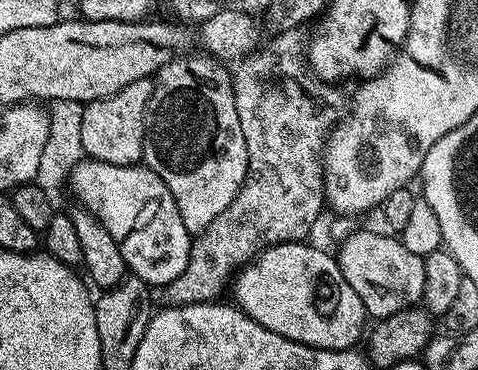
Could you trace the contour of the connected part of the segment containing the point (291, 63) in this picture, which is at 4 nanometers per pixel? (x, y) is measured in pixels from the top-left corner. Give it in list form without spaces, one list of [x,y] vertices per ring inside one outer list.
[[[295,30],[289,34],[279,35],[274,41],[263,43],[256,52],[249,52],[247,56],[243,56],[237,61],[232,68],[232,79],[234,81],[234,97],[236,98],[236,114],[240,114],[240,130],[244,130],[244,146],[248,146],[248,170],[244,182],[240,186],[240,190],[236,194],[236,198],[232,198],[232,206],[228,206],[228,210],[224,210],[224,214],[220,214],[220,218],[216,218],[216,222],[212,222],[212,226],[208,226],[204,231],[197,233],[193,237],[190,245],[190,253],[188,254],[188,266],[184,266],[184,274],[180,274],[180,278],[176,278],[172,283],[165,285],[167,305],[175,304],[209,304],[217,301],[222,291],[227,291],[228,285],[233,281],[234,277],[250,263],[255,260],[265,248],[271,248],[277,244],[293,244],[302,242],[307,239],[306,236],[314,228],[314,223],[318,220],[318,215],[324,209],[324,153],[326,145],[330,139],[330,133],[342,123],[348,112],[348,100],[342,97],[341,87],[335,86],[333,83],[320,79],[310,71],[308,63],[308,44],[304,39],[303,33]]]

